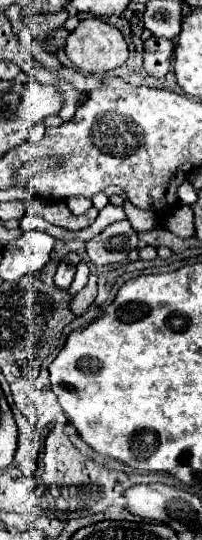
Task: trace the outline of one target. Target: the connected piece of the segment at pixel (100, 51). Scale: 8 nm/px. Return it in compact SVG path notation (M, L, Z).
M87 18L87 20L79 22L79 26L67 36L65 54L77 70L81 70L85 74L105 74L127 62L129 48L127 48L127 42L123 40L123 34L115 26L111 26L99 18Z

